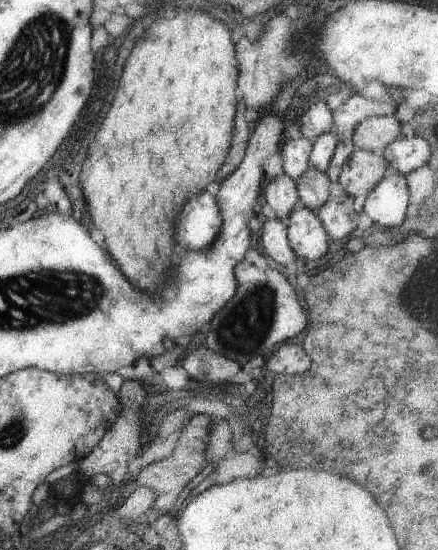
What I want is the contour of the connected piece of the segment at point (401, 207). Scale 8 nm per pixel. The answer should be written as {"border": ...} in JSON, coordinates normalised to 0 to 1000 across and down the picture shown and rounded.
{"border":[[[895,305],[833,356],[826,382],[874,415],[895,415],[922,402],[932,373],[927,325]]]}

